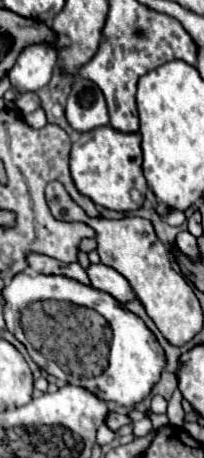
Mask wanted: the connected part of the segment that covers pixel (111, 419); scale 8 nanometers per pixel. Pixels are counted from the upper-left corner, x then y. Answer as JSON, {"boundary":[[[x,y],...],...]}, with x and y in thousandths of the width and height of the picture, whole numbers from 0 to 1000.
{"boundary":[[[544,902],[544,906],[525,906],[515,924],[544,939],[574,941],[608,928],[647,926],[647,919],[623,906]]]}

